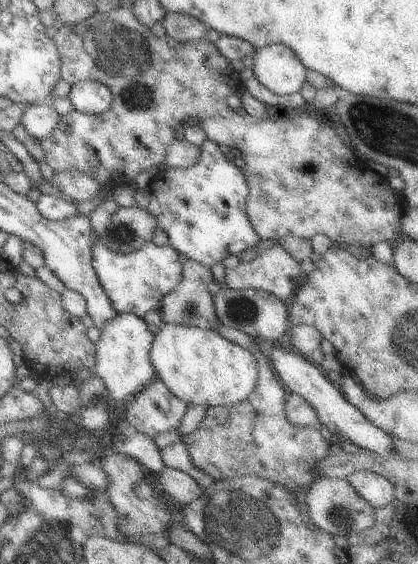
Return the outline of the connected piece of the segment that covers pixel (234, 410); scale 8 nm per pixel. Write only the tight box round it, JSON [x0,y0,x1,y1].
[180,326,331,515]

